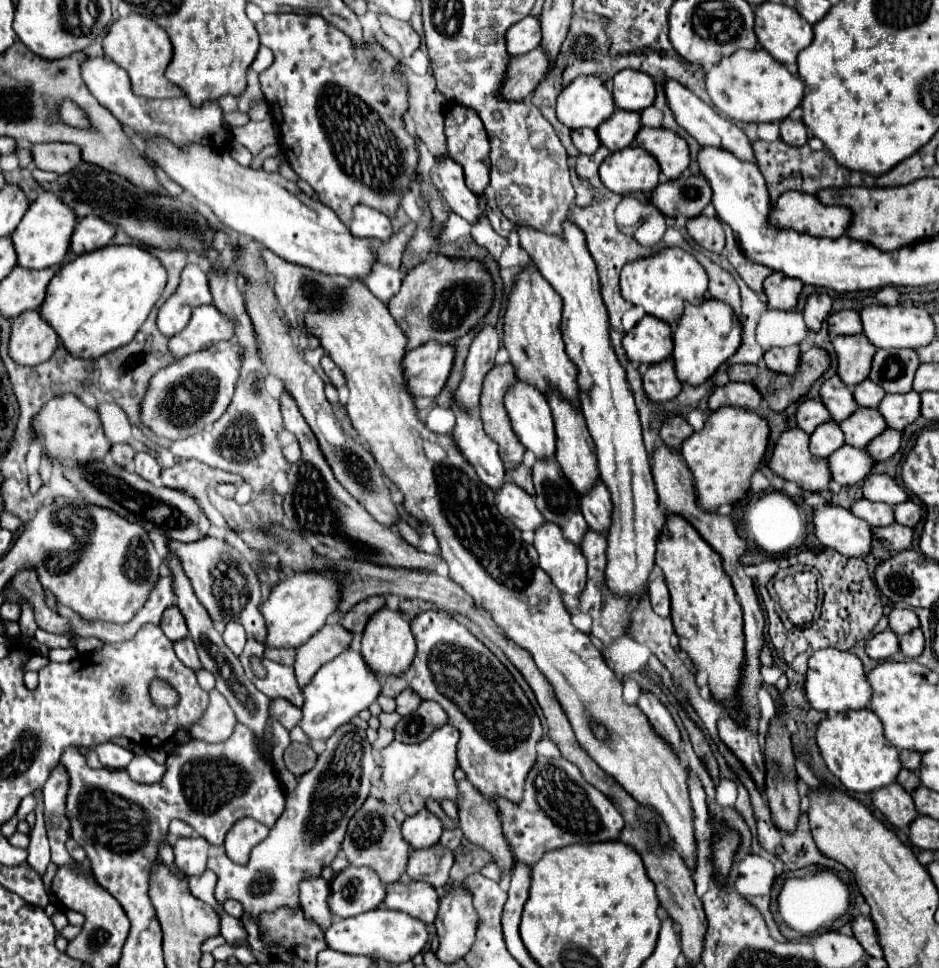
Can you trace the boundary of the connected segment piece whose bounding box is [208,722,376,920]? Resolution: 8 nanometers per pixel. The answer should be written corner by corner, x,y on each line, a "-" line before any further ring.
344,724
326,740
326,750
318,756
316,766
300,776
298,786
286,794
286,808
270,834
260,842
246,866
234,864
228,856
208,860
208,868
218,876
216,902
223,907
224,900
234,898
242,902
244,912
250,912
254,920
262,910
276,910
280,906
296,908
298,884
306,876
318,876
326,864
330,864
340,848
350,818
368,798
372,788
370,776
376,768
372,746
366,740
366,732
354,724

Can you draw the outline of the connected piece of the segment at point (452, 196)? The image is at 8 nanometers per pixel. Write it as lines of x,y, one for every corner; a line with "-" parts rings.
450,158
438,160
438,164
432,168
432,180
436,188
442,192
442,196
446,198
452,212
462,216
464,220
474,222
478,220
478,216
486,214
486,208
482,208
484,196
474,194
464,184
464,172
454,160

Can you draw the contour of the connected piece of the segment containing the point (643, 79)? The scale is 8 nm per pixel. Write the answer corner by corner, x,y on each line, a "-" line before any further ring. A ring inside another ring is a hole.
622,70
614,76
612,82
614,82
614,90
612,90
614,104
618,108
640,112
652,106
656,88
654,88
654,80
648,74
636,70

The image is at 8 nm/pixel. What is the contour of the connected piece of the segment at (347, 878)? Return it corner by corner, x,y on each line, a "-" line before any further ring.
348,866
330,882
328,908
332,916
350,918
378,908
384,896
386,888
372,868

